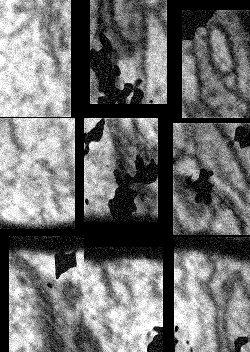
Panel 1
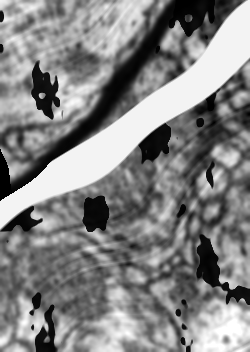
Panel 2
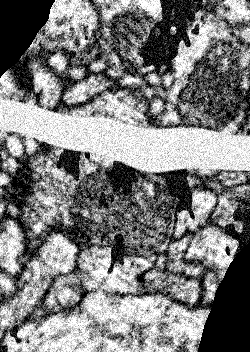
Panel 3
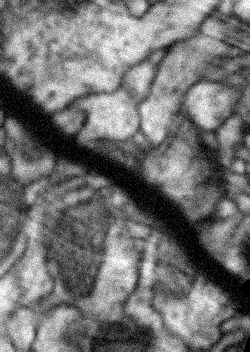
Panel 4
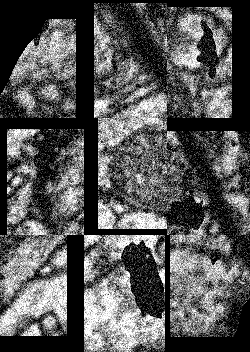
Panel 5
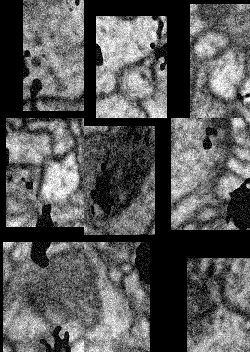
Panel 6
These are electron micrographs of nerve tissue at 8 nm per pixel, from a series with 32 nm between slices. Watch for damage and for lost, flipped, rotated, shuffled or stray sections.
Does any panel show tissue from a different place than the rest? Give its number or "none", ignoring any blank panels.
1

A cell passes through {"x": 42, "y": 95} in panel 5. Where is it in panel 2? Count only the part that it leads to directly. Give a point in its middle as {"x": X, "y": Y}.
{"x": 214, "y": 210}

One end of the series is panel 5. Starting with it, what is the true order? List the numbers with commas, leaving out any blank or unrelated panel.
5, 4, 3, 6, 2

